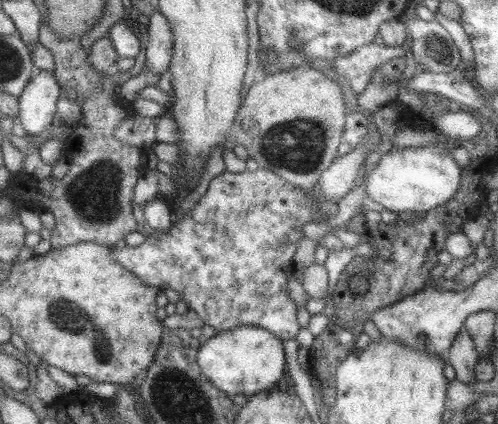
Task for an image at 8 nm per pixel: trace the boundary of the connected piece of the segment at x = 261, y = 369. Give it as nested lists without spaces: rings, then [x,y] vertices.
[[[236,326],[231,330],[217,331],[216,335],[211,338],[202,339],[196,354],[196,361],[209,382],[217,390],[225,392],[227,396],[231,397],[235,394],[243,394],[245,397],[249,397],[263,390],[269,390],[277,385],[277,381],[285,372],[282,341],[268,330],[255,326]]]

